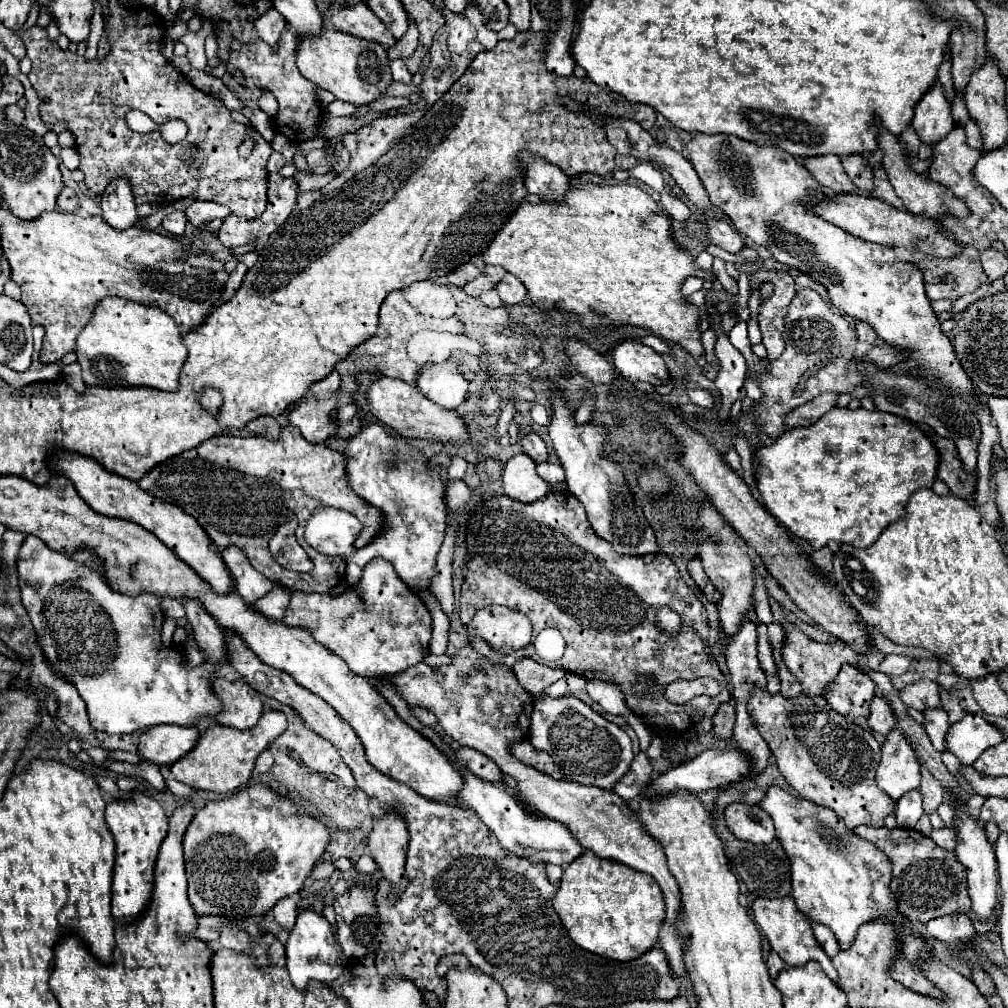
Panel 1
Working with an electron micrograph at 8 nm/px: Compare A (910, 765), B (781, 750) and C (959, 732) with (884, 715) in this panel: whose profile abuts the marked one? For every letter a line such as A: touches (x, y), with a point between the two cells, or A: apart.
A: touches (889, 733)
B: touches (872, 733)
C: apart

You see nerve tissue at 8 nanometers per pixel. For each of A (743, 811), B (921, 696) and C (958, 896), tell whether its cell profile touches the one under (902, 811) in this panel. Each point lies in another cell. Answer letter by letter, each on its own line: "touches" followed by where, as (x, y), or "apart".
A: apart
B: apart
C: touches (906, 828)

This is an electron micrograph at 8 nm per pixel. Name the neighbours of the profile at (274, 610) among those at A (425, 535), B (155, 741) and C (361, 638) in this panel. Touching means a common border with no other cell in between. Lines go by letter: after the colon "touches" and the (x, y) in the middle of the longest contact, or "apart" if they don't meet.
A: apart
B: apart
C: touches (287, 605)

